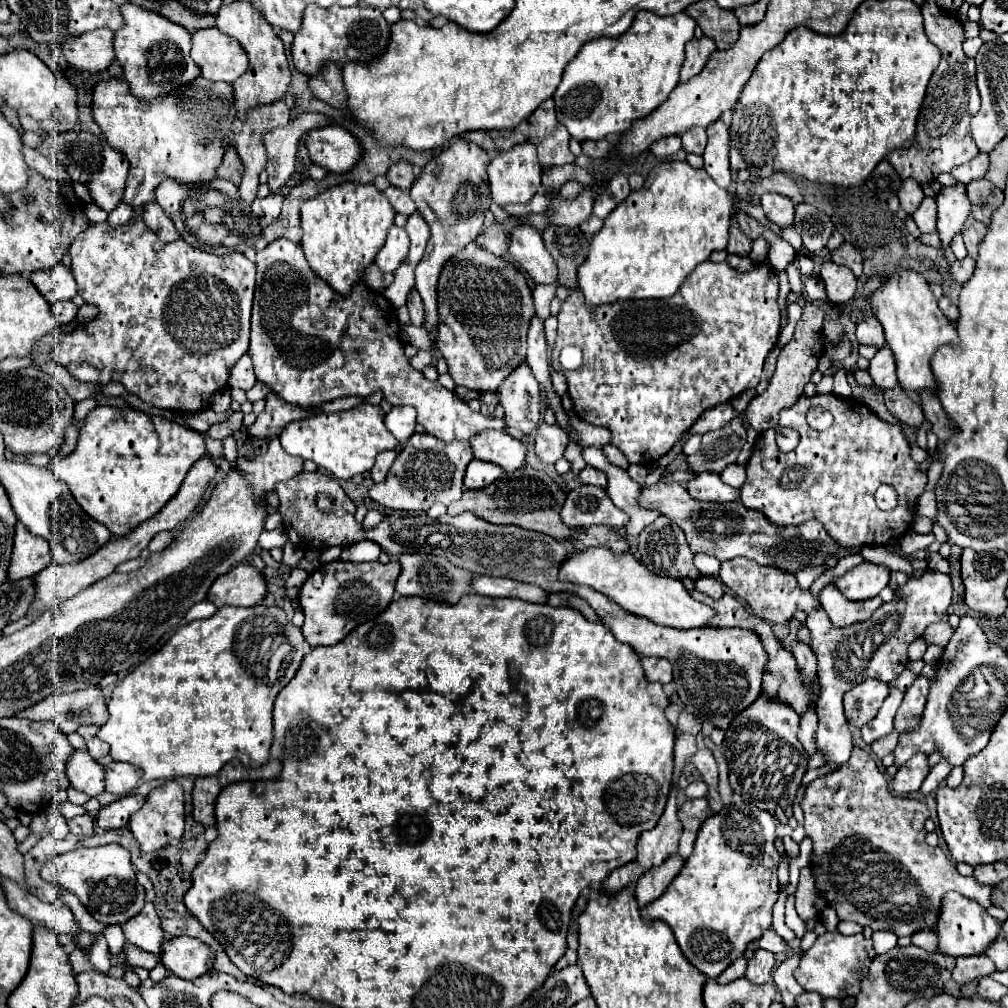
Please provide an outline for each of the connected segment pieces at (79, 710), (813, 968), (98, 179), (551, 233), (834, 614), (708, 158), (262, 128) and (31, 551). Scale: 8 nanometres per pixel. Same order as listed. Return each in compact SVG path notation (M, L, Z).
M88 687L84 691L48 695L36 705L20 711L20 717L30 721L52 721L68 735L80 725L102 727L104 719L108 719L108 711L102 689Z
M824 933L816 939L816 943L802 953L800 965L794 973L796 981L806 991L816 991L824 999L828 997L844 997L844 995L858 995L860 981L868 975L868 965L876 957L872 941L866 939L862 933L858 935L842 935L842 933Z
M66 131L66 133L54 133L48 137L42 137L42 145L36 149L42 153L54 149L56 161L66 167L68 175L72 175L74 181L90 179L86 183L90 189L90 195L92 195L94 203L98 207L102 207L104 211L110 213L120 203L124 187L126 187L128 161L124 159L124 155L118 149L110 147L104 139L100 139L92 133L84 133L84 131Z
M550 225L542 231L542 239L558 265L558 283L562 283L566 289L574 289L576 271L586 259L590 237L584 235L578 227Z
M830 583L820 593L820 605L826 609L834 627L848 627L852 623L870 619L872 613L882 605L880 597L864 599L864 601L850 601Z
M722 119L712 121L706 127L708 145L704 151L704 171L720 185L730 187L732 185L732 171L730 171L730 133L728 125Z
M284 101L268 103L254 107L244 117L244 127L236 133L236 151L244 163L244 183L240 185L240 197L248 205L256 199L258 189L258 175L266 167L266 147L264 147L264 133L286 125L290 119L290 109Z
M18 523L16 535L14 535L12 559L8 567L8 579L18 581L24 577L32 577L40 573L50 561L52 561L52 555L50 555L48 543L32 537L32 533L28 533L22 523Z

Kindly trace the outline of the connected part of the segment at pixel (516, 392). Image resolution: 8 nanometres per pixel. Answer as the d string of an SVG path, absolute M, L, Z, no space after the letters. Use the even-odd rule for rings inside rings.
M520 363L498 387L498 401L504 407L504 421L526 435L536 429L540 421L542 389L528 363Z

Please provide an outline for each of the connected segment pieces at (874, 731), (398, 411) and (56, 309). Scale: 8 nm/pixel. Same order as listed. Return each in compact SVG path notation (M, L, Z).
M892 689L888 699L884 701L884 705L880 707L878 715L862 727L862 739L866 741L866 745L872 745L876 739L882 739L886 735L892 733L892 721L894 721L894 713L898 709L898 705L902 703L904 693L898 689Z
M392 407L390 413L386 413L384 423L388 431L404 443L408 437L412 437L414 427L416 427L416 411L412 407Z
M62 301L62 303L54 303L52 305L52 313L54 313L56 321L62 323L62 325L74 321L76 319L76 311L78 311L78 307L72 301Z

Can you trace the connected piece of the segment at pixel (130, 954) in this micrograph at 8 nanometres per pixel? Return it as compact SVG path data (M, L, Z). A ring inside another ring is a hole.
M128 941L124 943L124 959L126 959L126 965L138 965L138 967L144 967L144 969L152 969L160 961L156 955L150 955L144 949L134 947Z

